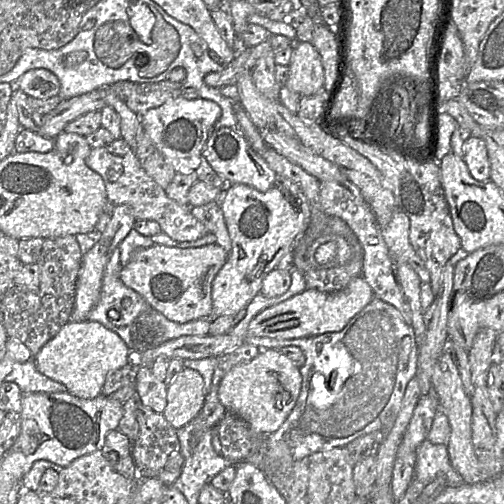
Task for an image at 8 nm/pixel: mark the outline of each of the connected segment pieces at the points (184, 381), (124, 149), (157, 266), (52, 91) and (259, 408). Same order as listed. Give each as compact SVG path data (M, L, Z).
M182 368L167 385L167 404L162 414L177 430L198 415L205 397L204 381L200 373Z
M115 139L105 147L91 148L86 164L103 179L107 194L106 213L111 214L118 205L129 205L136 220L158 222L161 231L178 242L195 241L208 233L205 225L191 214L188 207L170 199L164 189L146 174L134 151L123 139Z
M217 243L194 248L154 244L133 251L120 272L120 279L170 321L187 323L201 318L211 319L212 282L227 257L227 252Z
M44 68L30 69L14 83L14 88L38 99L48 99L58 95L60 82L52 72Z
M277 349L261 350L254 359L234 366L222 378L218 398L226 412L245 420L257 434L275 432L294 408L302 377L291 359Z

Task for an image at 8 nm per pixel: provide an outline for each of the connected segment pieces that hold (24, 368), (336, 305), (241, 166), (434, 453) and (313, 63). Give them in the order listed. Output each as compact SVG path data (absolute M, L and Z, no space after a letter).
M33 358L24 363L15 364L11 372L4 378L5 382L14 382L24 393L34 392L65 392L66 388L60 382L43 375L36 368Z
M361 276L352 279L343 289L336 292L326 293L315 289L307 289L260 312L250 321L247 336L296 339L325 333L336 333L343 330L348 322L374 297L373 290Z
M221 127L213 129L202 150L213 170L231 184L245 184L265 192L274 186L276 173L267 162L252 148L247 138L238 128Z
M426 439L417 447L413 480L426 486L440 475L447 475L450 469L453 468L446 445L432 444Z
M300 41L292 48L286 86L300 96L310 96L323 90L323 65L311 42Z

